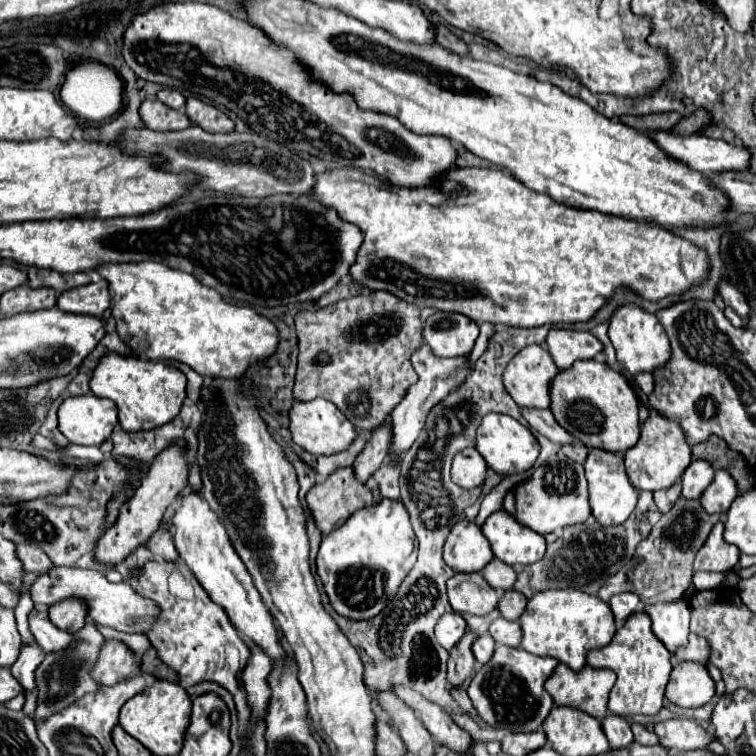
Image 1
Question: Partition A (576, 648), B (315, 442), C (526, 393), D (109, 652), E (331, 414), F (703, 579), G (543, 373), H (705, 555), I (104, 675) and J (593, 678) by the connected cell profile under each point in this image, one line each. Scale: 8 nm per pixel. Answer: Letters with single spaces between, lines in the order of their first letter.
A
B E
C G
D I
F
H
J

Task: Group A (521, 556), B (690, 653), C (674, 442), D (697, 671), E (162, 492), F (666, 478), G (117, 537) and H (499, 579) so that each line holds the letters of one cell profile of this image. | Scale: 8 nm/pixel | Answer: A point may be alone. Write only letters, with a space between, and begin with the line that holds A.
A
B
C F
D
E G
H

